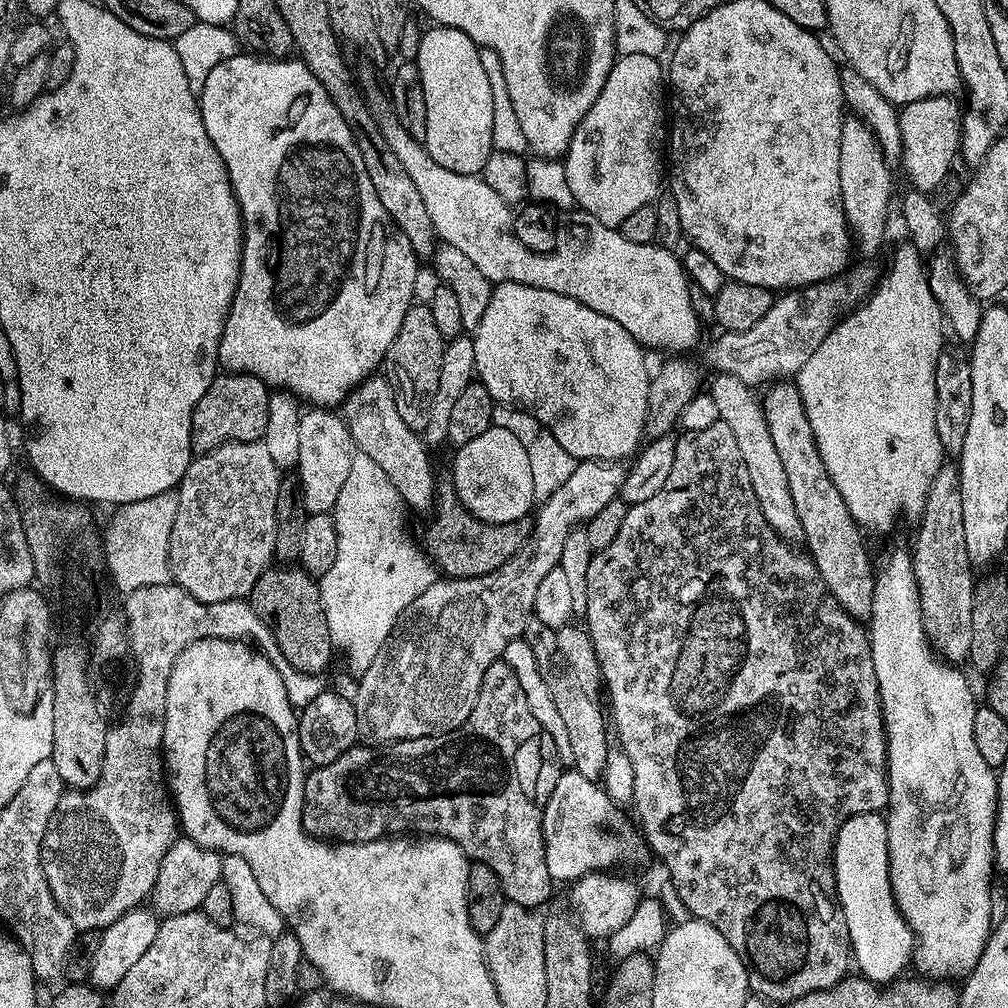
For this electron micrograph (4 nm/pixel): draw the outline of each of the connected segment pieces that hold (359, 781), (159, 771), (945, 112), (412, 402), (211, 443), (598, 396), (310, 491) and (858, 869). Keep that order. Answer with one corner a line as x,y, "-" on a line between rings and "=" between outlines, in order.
497,658
486,670
486,678
482,678
482,686
478,690
478,702
474,710
470,710
470,718
447,736
427,736
418,741
421,752
408,752
404,760
396,764
396,744
385,744
383,746
357,746
346,750
342,758
338,758
329,764
321,764
313,767
304,778
304,805
302,806
302,822
308,835
325,842
339,842
341,844
361,844
367,840
382,840
393,834
423,834
428,838
439,838
449,840
460,847
469,861
485,864
498,874
502,882
502,890
509,901
521,906
540,908
552,896
554,881
550,870
546,870
546,858
544,857
544,807
554,794
554,786
558,786
558,778
562,771
560,757
556,754
554,738
542,730
542,722
534,718
534,710
530,710
530,702
526,702
526,694
522,694
522,686
518,683
518,674
510,670
510,666
503,660
=
174,583
163,584
162,586
146,586
142,590
134,590
127,593
123,597
124,609
122,615
126,621
128,629
128,645
132,651
132,656
136,660
136,685
130,694
128,703
124,705
119,713
117,724
113,723
109,727
106,734
106,750
102,758
102,774
98,778
98,782
93,788
83,790
65,791
64,797
58,802
56,807
56,815
53,816
48,829
42,840
42,850
40,857
42,858
42,870
46,874
46,882
50,886
50,894
54,894
54,902
66,915
70,918
70,922
80,932
94,932
109,928
114,922
118,922
118,918
122,918
133,908
141,907
151,897
152,887
158,878
158,868
162,866
162,858
166,858
166,852
170,850
170,846
178,838
178,817
172,798
166,783
166,769
164,766
164,719
166,718
166,686
170,682
170,670
174,670
174,662
178,658
178,654
182,654
182,650
186,650
186,646
190,646
199,640
206,638
226,638
227,640
243,640
251,642
259,651
272,662
275,662
275,671
282,678
282,682
286,686
286,694
290,698
293,708
299,710
305,708
314,698
318,698
318,694
325,691
326,684
320,676
311,676
305,672
294,670
281,658
280,651
276,645
276,640
272,636
272,631
268,629
267,624
262,622
262,618
258,618
258,614
254,614
254,610
249,606
247,599
231,600
230,602
198,602
198,598
194,598
190,594
186,594
186,590
182,590
=
931,96
910,102
899,109
902,130
902,165
913,189
935,193
935,188
948,176
952,163
957,163
960,151
960,121
962,104
952,96
=
416,302
406,310
406,318
402,326
398,326
398,334
394,334
394,342
390,342
390,350
384,355
383,367
394,390
398,414
410,430
421,434
426,430
426,422
430,422
430,406
434,406
434,394
438,391
445,343
446,337
438,334
438,326
434,326
431,307
=
246,372
218,374
192,415
192,451
203,454
223,444
263,441
270,389
258,377
=
506,282
493,287
490,306
486,306
486,314
482,314
482,322
478,322
476,331
471,333
471,338
474,342
475,379
486,386
492,401
508,404
517,412
533,416
539,424
546,426
546,430
550,430
550,434
554,434
556,444
562,446
562,450
566,450
568,456
572,456
578,462
581,460
624,462
637,455
648,426
650,371
648,372
648,364
644,361
645,349
629,332
622,330
622,326
614,322
614,318
606,318
606,314
598,314
598,310
590,310
590,306
582,306
582,302
574,298
566,298
566,294
542,292
538,288
522,287
518,282
=
319,406
309,407
300,413
298,426
298,462
294,469
300,478
302,502
309,514
331,513
344,493
342,485
346,483
346,474
350,474
350,462
354,458
352,435
343,415
=
876,814
852,816
840,828
832,846
832,869
836,879
836,902
846,918
848,937
852,943
854,964
859,975
877,986
888,986
905,975
904,967
914,960
914,937
906,926
904,915
896,910
896,900
888,887
888,825

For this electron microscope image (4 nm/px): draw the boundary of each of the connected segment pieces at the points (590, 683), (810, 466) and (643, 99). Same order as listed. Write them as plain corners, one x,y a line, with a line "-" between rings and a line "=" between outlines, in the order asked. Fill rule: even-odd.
533,618
525,626
522,638
528,643
530,650
534,650
534,662
538,662
538,674
542,674
542,682
546,682
546,690
550,690
550,698
554,698
554,706
558,709
558,714
566,726
566,734
570,738
570,747
574,753
574,762
571,767
586,778
599,781
603,777
604,767
610,755
610,747
608,748
610,724
606,719
605,705
604,708
600,705
600,692
602,696
600,661
596,659
596,651
587,631
583,627
576,627
551,628
=
776,382
768,390
762,396
766,426
786,470
790,494
794,497
794,507
798,509
798,518
802,522
805,549
839,605
855,620
867,621
873,610
876,570
874,564
872,568
861,525
850,514
846,498
838,494
838,486
834,486
818,454
814,430
810,430
810,418
806,418
804,403
795,383
=
626,54
622,59
615,60
606,78
606,86
602,86
602,94
598,94
598,102
590,106
586,118
582,118
574,130
570,146
562,157
576,208
589,212
597,225
619,229
628,215
634,214
634,210
639,210
641,206
652,204
662,191
660,147
666,144
666,76
661,65
659,68
656,64
659,63
650,54
-
648,75
652,75
652,80
645,84
640,84
636,77

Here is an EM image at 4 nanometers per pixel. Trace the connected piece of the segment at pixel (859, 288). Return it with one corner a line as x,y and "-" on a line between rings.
872,262
862,263
848,281
833,278
823,284
809,284
807,288
785,291
781,300
780,297
773,299
770,310
766,310
764,317
750,326
750,330
720,334
708,352
709,362
717,368
715,371
738,378
749,386
795,377
837,320
857,307
875,289
878,271

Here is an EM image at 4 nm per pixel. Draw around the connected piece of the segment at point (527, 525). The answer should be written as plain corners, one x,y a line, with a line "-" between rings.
448,478
439,481
431,516
432,521
424,532
424,540
422,539
423,547
437,569
445,577
453,580
474,578
498,570
498,566
510,562
510,558
518,554
524,541
532,534
533,521
528,518
505,524
491,524
470,514
470,510
462,506
462,502
456,496
455,486

